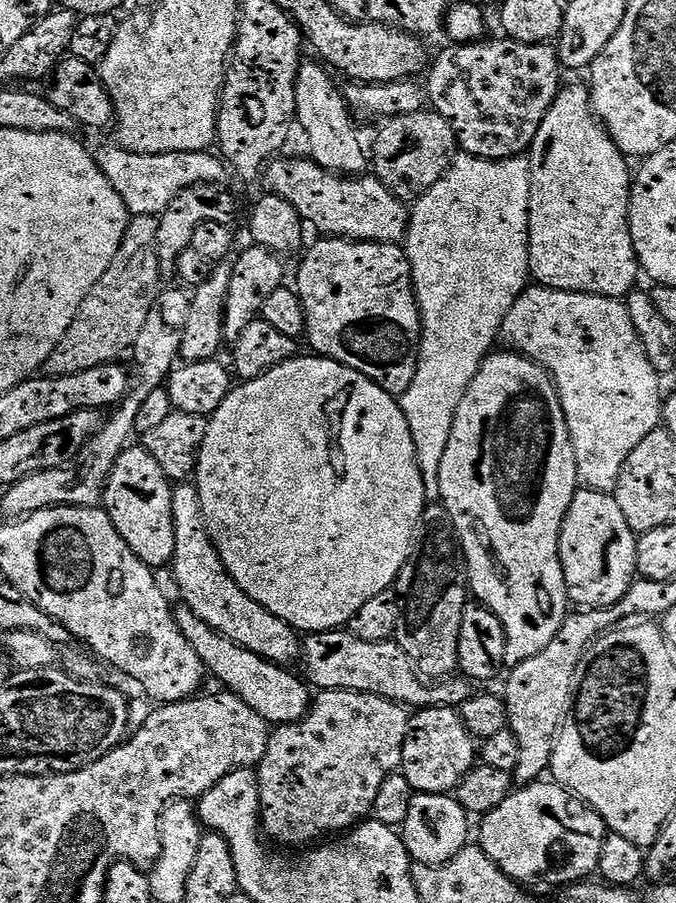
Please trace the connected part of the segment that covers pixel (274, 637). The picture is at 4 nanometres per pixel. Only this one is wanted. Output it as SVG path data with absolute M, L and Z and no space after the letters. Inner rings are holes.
M180 482L172 489L172 509L174 510L174 558L170 573L180 587L183 603L202 622L206 622L216 632L221 632L238 646L258 654L264 660L281 666L291 665L291 660L299 661L302 656L302 640L295 628L282 622L276 616L269 616L261 604L255 604L234 582L234 578L220 561L218 550L208 533L206 518L202 514L202 502L195 483ZM256 619L268 622L268 628L260 628Z

